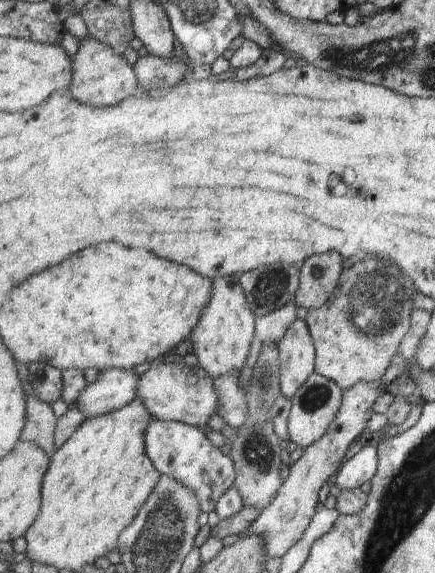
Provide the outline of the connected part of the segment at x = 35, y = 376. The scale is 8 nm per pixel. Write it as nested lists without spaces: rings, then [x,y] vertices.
[[[29,363],[29,380],[33,387],[34,397],[50,406],[61,400],[63,389],[63,375],[55,367],[45,363]]]

